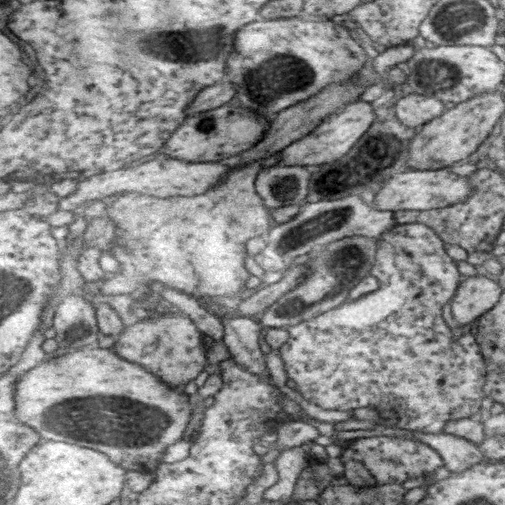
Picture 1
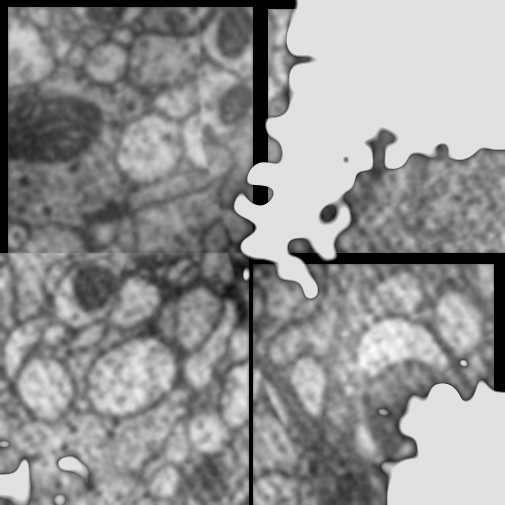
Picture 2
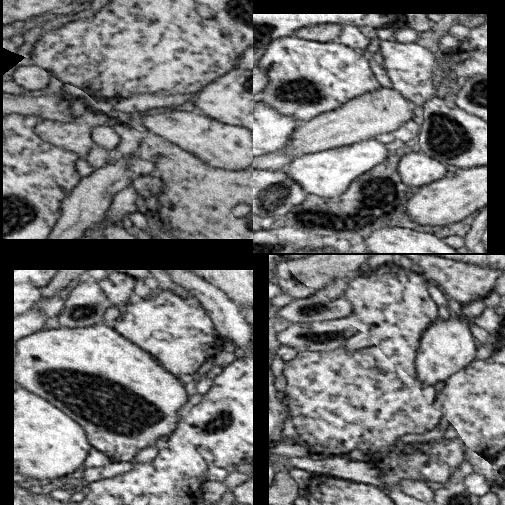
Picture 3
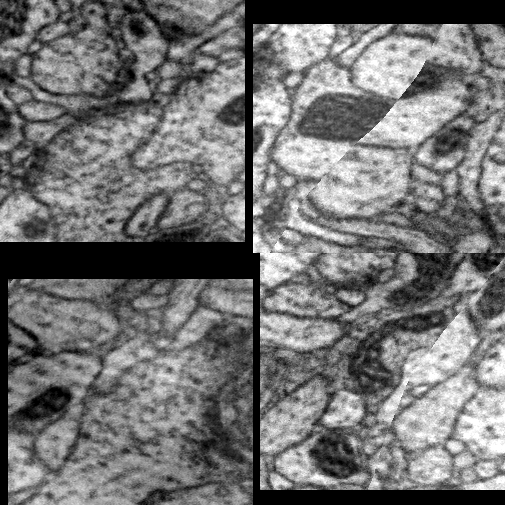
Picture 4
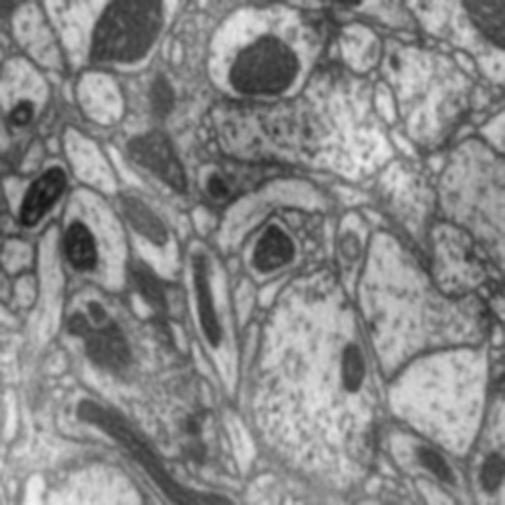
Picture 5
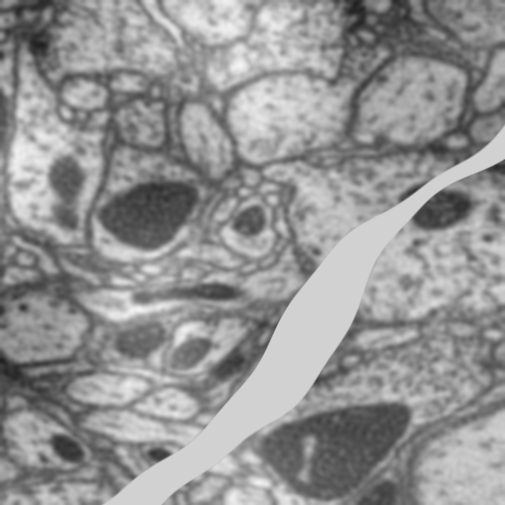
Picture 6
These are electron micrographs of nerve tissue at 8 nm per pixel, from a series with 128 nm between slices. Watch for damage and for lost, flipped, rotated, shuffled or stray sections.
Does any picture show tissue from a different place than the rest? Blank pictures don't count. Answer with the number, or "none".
2

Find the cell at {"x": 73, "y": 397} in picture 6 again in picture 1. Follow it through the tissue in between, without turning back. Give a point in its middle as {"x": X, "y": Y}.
{"x": 330, "y": 140}

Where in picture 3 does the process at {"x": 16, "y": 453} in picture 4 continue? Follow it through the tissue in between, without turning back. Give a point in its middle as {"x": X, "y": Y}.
{"x": 307, "y": 79}

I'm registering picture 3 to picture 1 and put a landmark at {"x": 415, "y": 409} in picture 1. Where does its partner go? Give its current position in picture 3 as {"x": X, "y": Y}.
{"x": 391, "y": 467}

